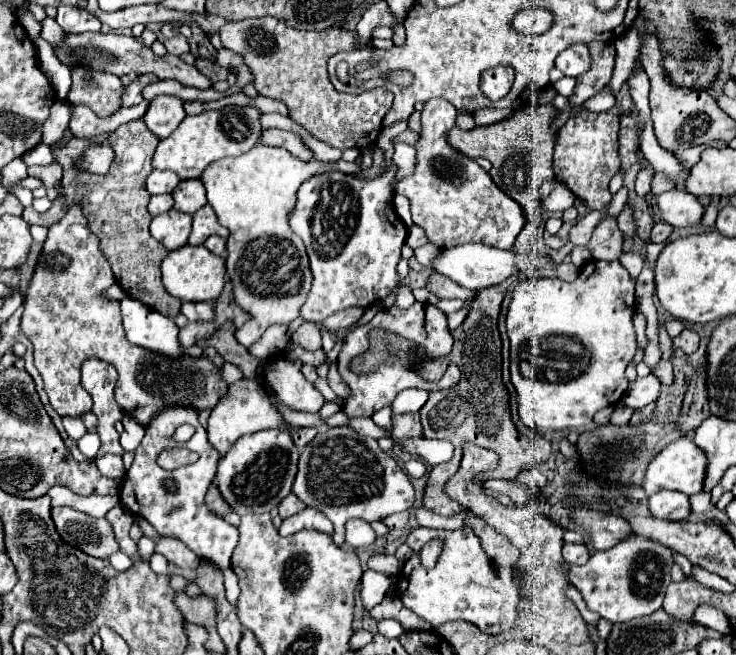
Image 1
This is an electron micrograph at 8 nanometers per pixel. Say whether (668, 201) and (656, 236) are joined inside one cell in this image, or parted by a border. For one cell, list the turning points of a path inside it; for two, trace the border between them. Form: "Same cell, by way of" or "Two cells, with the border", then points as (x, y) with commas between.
Two cells, with the border (656, 220), (661, 219), (668, 225), (674, 226), (674, 229), (676, 231)

